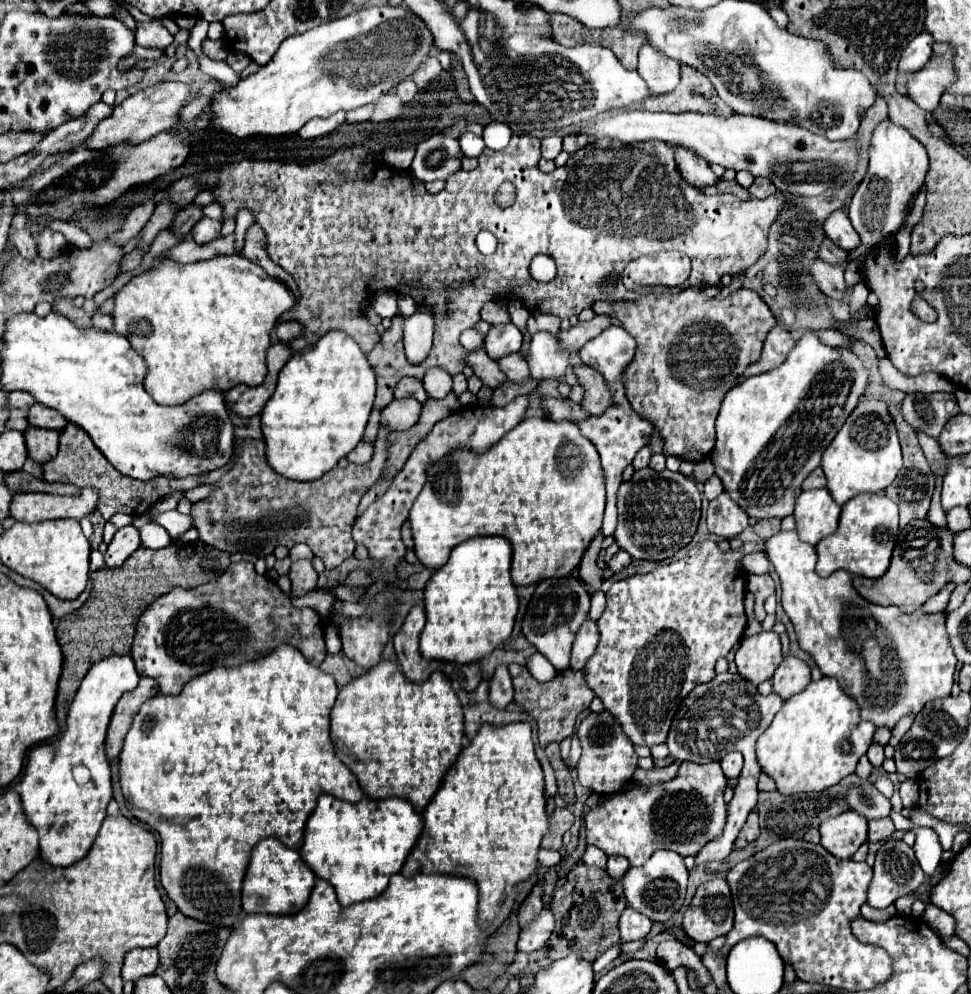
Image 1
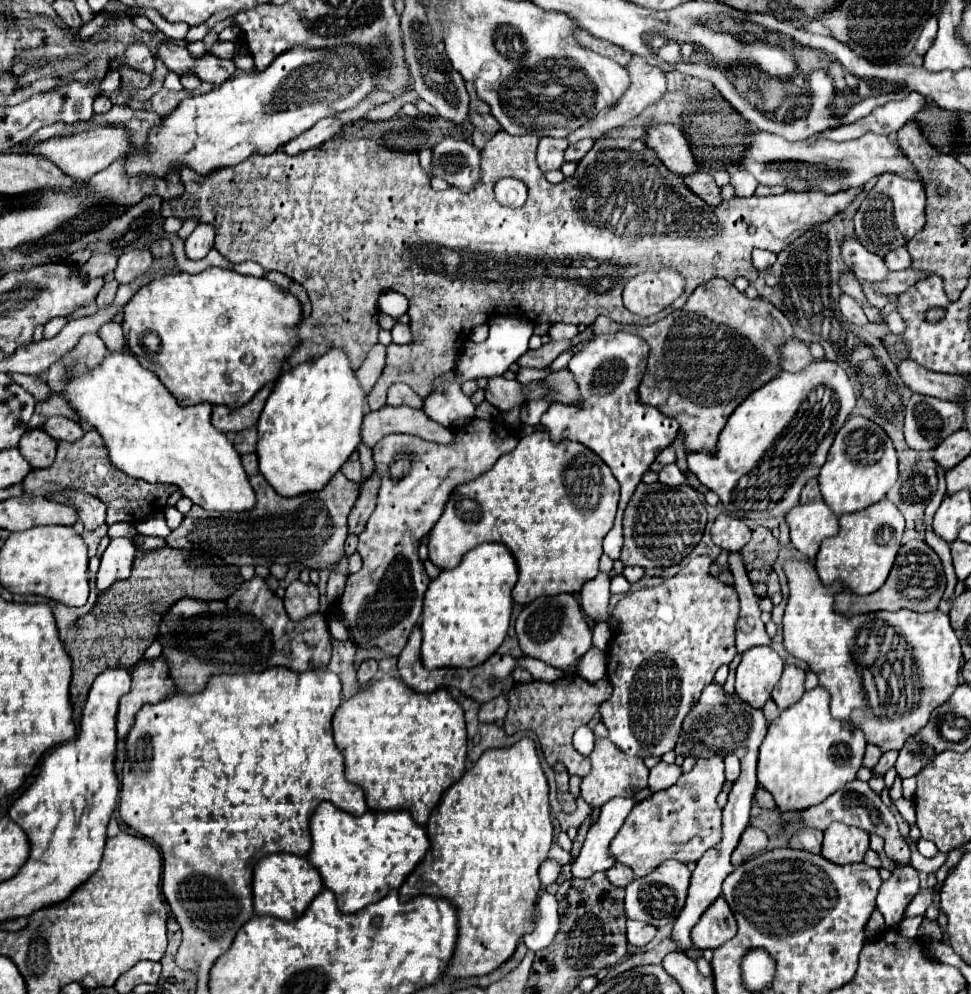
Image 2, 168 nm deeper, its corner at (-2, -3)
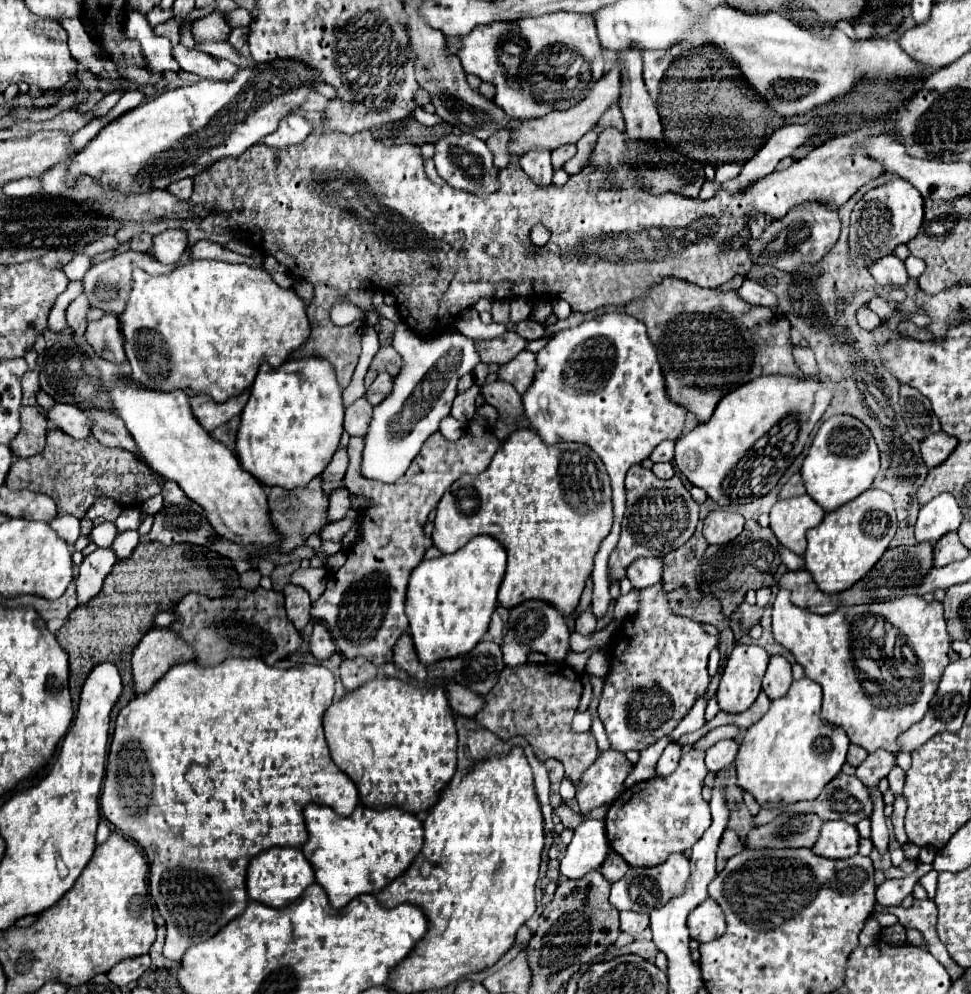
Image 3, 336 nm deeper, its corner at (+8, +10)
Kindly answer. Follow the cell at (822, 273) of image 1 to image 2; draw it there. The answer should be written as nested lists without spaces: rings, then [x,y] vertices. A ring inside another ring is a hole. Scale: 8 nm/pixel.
[[[846,293],[840,295],[840,311],[842,311],[842,315],[844,315],[848,321],[852,321],[852,323],[856,323],[856,325],[864,325],[864,323],[868,321],[866,315],[864,315],[864,311],[862,311],[862,307],[860,307],[852,297],[848,297]]]

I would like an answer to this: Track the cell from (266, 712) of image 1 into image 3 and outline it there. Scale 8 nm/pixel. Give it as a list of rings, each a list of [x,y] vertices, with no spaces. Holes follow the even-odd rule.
[[[226,658],[218,666],[202,668],[194,660],[190,660],[184,664],[174,664],[148,692],[136,696],[134,700],[130,700],[128,706],[120,710],[116,718],[114,738],[110,744],[100,806],[104,818],[110,824],[114,824],[114,828],[122,832],[124,838],[142,846],[148,858],[150,894],[160,916],[166,922],[166,944],[164,944],[166,958],[180,962],[180,958],[192,944],[212,938],[222,926],[226,926],[230,920],[234,920],[244,912],[244,908],[248,906],[248,896],[244,894],[244,890],[246,890],[246,868],[250,860],[258,856],[262,850],[268,850],[272,846],[294,846],[294,848],[302,846],[306,842],[306,824],[302,818],[302,810],[310,802],[330,806],[332,810],[336,810],[336,814],[342,816],[350,816],[354,812],[358,804],[358,790],[354,782],[334,766],[322,730],[322,716],[332,704],[332,698],[334,698],[334,676],[324,666],[296,664],[290,660],[282,660],[276,662],[274,666],[268,666],[258,658]]]

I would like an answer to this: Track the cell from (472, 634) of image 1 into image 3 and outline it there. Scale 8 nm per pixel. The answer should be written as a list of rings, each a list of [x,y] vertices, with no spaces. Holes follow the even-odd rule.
[[[476,536],[464,548],[450,556],[422,560],[410,576],[406,592],[406,616],[410,620],[410,636],[422,664],[434,664],[444,658],[468,654],[486,634],[492,612],[496,610],[496,594],[506,570],[506,550],[490,536]]]

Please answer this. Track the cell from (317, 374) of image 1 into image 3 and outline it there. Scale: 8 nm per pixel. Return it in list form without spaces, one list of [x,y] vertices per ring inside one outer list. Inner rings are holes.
[[[320,358],[288,360],[280,368],[262,364],[252,384],[248,404],[244,406],[240,416],[234,452],[238,456],[240,466],[266,486],[280,486],[286,490],[308,486],[312,478],[322,474],[322,470],[328,466],[334,452],[338,450],[340,436],[344,430],[342,418],[344,418],[342,390],[336,382],[334,368],[326,360]]]

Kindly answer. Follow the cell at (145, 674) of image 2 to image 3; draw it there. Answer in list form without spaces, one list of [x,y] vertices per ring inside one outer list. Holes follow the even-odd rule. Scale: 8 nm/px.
[[[168,626],[152,628],[144,634],[132,654],[136,694],[150,690],[172,664],[194,660],[194,656],[194,650],[186,642],[182,642],[182,638],[178,638],[178,634],[174,634],[174,630],[170,630]]]

